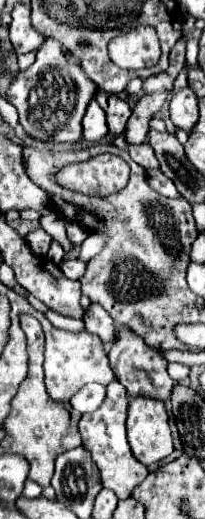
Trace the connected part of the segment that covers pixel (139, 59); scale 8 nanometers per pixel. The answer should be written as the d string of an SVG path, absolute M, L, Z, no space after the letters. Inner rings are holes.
M139 25L129 33L113 37L109 41L109 57L121 69L153 67L161 57L155 29L149 25Z

